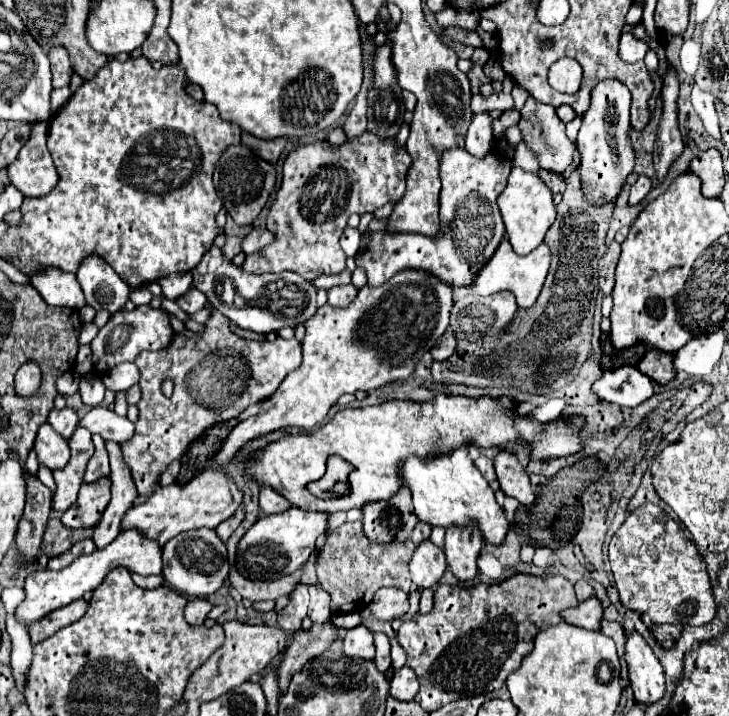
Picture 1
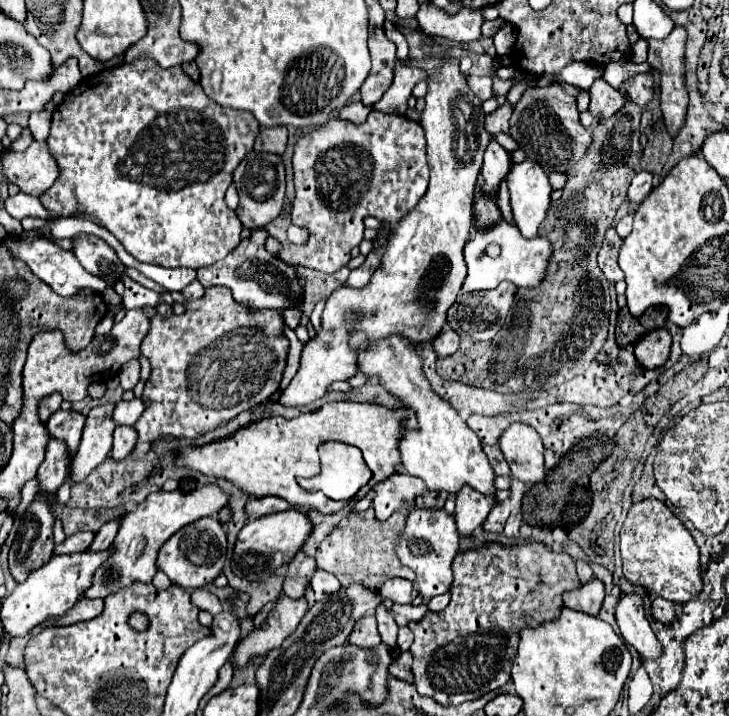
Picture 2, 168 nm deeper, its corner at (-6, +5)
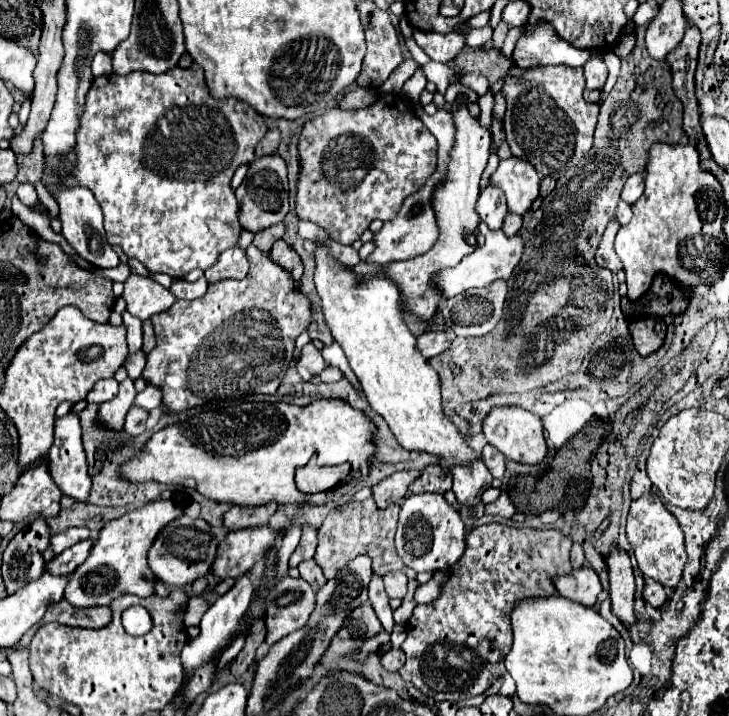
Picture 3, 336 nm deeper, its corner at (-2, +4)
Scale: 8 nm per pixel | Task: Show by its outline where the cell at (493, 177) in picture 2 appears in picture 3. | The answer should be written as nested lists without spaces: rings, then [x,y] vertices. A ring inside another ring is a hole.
[[[488,184],[486,190],[480,192],[476,210],[480,214],[480,220],[484,220],[490,226],[490,230],[500,230],[502,222],[504,222],[504,218],[508,214],[506,198],[504,198],[504,194],[500,190],[496,190],[496,186]]]

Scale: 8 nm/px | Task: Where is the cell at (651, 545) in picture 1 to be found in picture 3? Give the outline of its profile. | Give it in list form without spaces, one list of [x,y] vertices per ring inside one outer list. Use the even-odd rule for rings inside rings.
[[[646,492],[638,500],[632,500],[626,532],[628,532],[628,540],[634,548],[638,568],[642,570],[642,574],[660,582],[662,586],[676,588],[676,582],[680,582],[680,576],[686,564],[684,534],[676,516],[666,508],[666,504],[662,502],[658,494]]]

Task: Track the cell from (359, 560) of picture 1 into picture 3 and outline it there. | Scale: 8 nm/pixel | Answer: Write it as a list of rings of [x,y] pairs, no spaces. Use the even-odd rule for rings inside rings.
[[[374,498],[362,500],[362,502],[346,502],[342,506],[334,506],[324,524],[318,530],[318,548],[314,554],[314,560],[318,566],[324,570],[326,578],[332,578],[336,570],[344,568],[348,558],[356,554],[370,554],[372,556],[372,568],[376,574],[384,576],[394,570],[402,570],[404,562],[400,560],[396,548],[394,548],[394,532],[396,532],[396,522],[398,522],[398,504],[392,504],[384,510],[380,510],[374,504]]]

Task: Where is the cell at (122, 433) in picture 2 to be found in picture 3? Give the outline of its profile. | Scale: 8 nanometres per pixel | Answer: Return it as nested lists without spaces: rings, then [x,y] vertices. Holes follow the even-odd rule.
[[[132,406],[132,410],[126,416],[126,424],[124,430],[128,430],[128,434],[138,436],[146,430],[146,418],[148,418],[148,410],[140,408],[140,406]]]

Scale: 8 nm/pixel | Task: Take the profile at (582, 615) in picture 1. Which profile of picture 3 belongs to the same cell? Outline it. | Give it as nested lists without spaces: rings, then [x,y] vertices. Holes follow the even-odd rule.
[[[588,566],[576,568],[566,576],[556,576],[552,582],[558,588],[560,596],[564,596],[564,598],[568,596],[568,600],[580,602],[584,606],[594,606],[600,590],[602,590],[598,574]]]

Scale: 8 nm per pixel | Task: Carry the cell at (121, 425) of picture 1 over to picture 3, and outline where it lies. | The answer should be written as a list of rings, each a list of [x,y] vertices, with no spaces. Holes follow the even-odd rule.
[[[148,386],[146,390],[142,390],[138,396],[136,396],[136,406],[144,406],[146,410],[152,410],[156,406],[162,404],[162,390],[156,388],[156,386]]]

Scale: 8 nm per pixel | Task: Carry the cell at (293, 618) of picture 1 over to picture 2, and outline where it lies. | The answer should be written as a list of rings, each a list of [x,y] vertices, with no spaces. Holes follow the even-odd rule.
[[[302,551],[290,561],[286,581],[284,581],[284,595],[290,599],[302,599],[306,589],[312,583],[312,575],[316,571],[316,561],[306,557]]]

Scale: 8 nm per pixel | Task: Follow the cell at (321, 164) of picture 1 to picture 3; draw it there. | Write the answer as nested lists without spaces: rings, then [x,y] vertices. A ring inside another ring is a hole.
[[[382,94],[374,104],[360,110],[330,108],[322,116],[304,124],[298,144],[300,182],[296,194],[296,212],[302,220],[312,220],[328,232],[334,242],[352,244],[368,230],[374,218],[392,220],[404,198],[424,184],[424,178],[436,168],[436,138],[424,128],[414,106],[404,94]]]

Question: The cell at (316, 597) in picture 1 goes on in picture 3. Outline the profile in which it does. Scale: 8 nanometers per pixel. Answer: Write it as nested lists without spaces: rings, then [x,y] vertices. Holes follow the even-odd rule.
[[[304,560],[298,564],[298,570],[300,570],[300,576],[314,588],[314,590],[320,590],[320,586],[324,586],[326,582],[326,576],[322,574],[322,568],[314,562],[314,560]]]

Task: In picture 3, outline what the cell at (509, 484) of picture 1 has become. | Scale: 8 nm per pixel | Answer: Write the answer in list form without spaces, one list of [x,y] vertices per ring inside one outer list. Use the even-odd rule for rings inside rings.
[[[494,406],[490,414],[484,418],[484,436],[486,440],[498,448],[506,458],[520,462],[542,462],[548,450],[546,440],[542,436],[542,420],[522,406]]]

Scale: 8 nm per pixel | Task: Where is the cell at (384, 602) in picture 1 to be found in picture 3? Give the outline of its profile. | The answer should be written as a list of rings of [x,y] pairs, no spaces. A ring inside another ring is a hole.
[[[390,572],[384,576],[384,586],[386,586],[386,594],[390,598],[404,598],[406,596],[406,574],[404,572]]]

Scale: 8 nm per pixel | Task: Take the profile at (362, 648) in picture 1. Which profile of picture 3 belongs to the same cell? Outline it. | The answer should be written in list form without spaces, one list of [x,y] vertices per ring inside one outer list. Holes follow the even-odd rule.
[[[364,602],[362,606],[354,608],[346,616],[342,628],[338,630],[338,638],[342,638],[342,640],[348,640],[348,638],[350,640],[368,640],[374,634],[378,634],[380,630],[382,630],[380,620],[376,618],[370,602]]]

